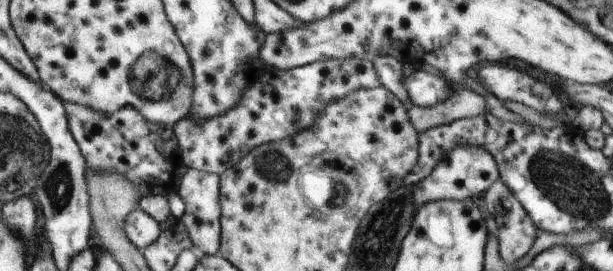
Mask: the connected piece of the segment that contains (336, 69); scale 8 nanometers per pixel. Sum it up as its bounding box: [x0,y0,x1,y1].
[175,58,380,255]

